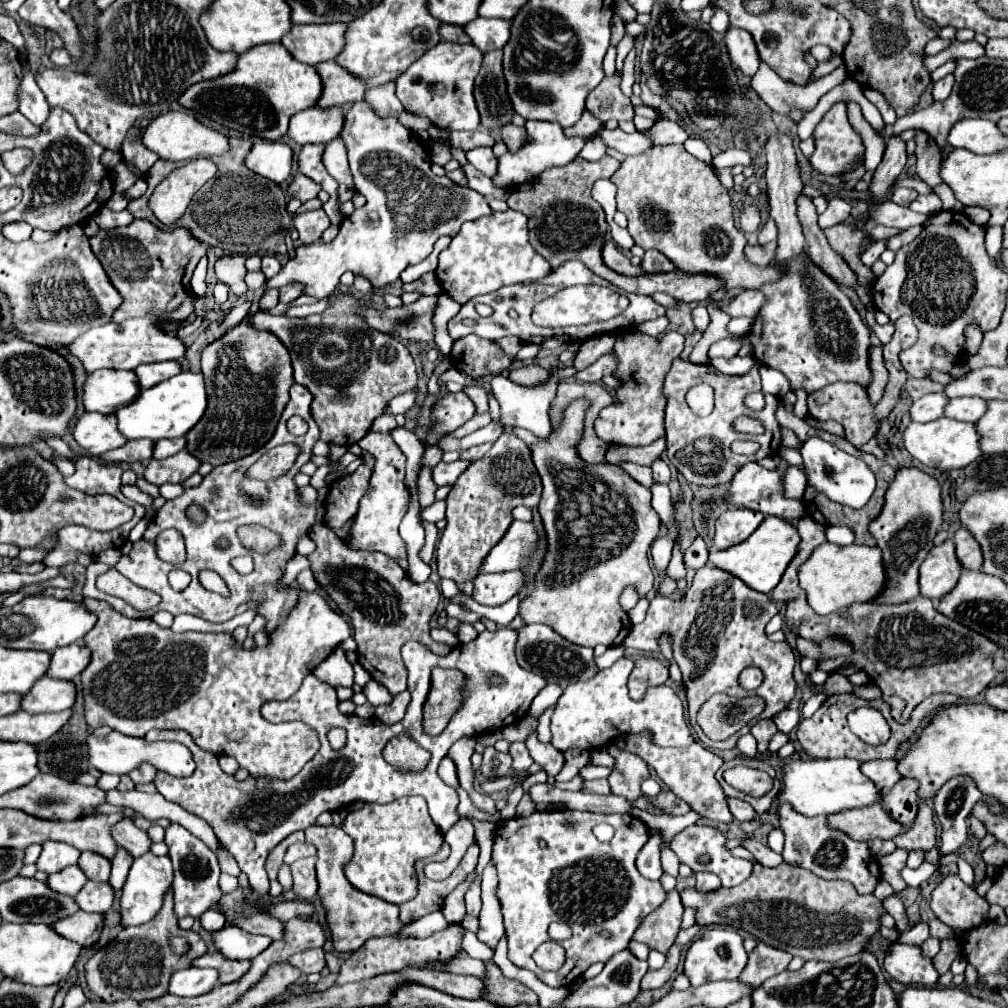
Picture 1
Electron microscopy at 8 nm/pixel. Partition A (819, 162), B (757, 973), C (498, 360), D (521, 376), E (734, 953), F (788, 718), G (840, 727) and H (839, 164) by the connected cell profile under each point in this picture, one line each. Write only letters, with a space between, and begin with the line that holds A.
A H
B
C
D
E
F
G

